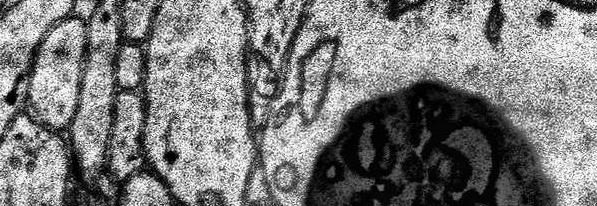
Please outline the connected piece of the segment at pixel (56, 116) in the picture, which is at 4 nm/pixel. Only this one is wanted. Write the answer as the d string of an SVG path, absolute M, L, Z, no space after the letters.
M71 17L60 21L44 45L36 53L34 68L30 74L29 110L38 122L48 129L65 132L76 117L76 108L80 105L80 80L84 78L84 57L88 49L88 29L86 19Z

